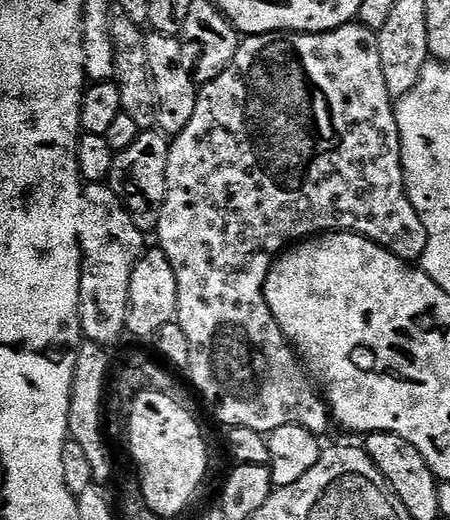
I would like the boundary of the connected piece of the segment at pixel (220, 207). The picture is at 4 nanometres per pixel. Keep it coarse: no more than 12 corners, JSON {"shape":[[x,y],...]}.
{"shape":[[377,32],[247,35],[155,238],[226,428],[328,406],[265,300],[331,231],[406,263]]}

